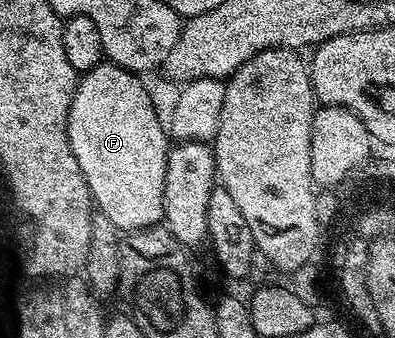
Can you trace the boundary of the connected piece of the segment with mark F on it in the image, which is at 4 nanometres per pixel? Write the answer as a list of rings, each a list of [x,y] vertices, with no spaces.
[[[109,62],[97,64],[93,70],[85,73],[79,79],[78,89],[74,92],[72,106],[68,114],[68,142],[72,146],[72,154],[76,154],[76,162],[80,162],[80,170],[86,179],[86,185],[90,188],[90,195],[97,211],[108,218],[123,233],[139,232],[142,228],[152,228],[161,225],[164,220],[163,212],[165,210],[165,172],[168,143],[168,132],[164,127],[164,120],[158,117],[158,112],[154,109],[154,100],[150,97],[150,92],[141,84],[139,77],[135,73],[124,70],[120,66]]]

